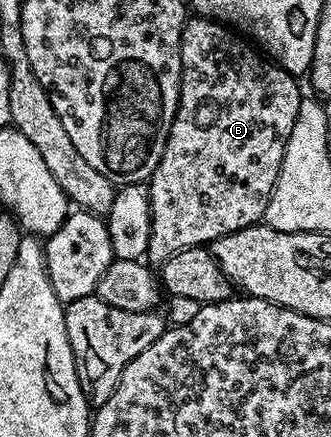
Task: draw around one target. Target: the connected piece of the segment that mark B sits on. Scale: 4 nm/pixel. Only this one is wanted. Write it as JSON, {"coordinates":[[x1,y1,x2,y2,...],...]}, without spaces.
{"coordinates":[[192,17,185,22,180,42,180,96,176,106,176,116,170,125,170,133,166,137,166,149,154,173,146,181,148,200,152,206,150,241,146,256,149,264,163,265,171,255,182,249,210,245,218,237,229,235,243,227,259,224,263,220,270,197,274,193,274,185,278,181,278,173,282,169,282,157,286,153,286,141,290,137,290,129,294,129,294,121,298,117,302,92,296,83,299,83,297,76,265,57,251,42,245,41,235,30,229,29,225,24,203,17]]}

